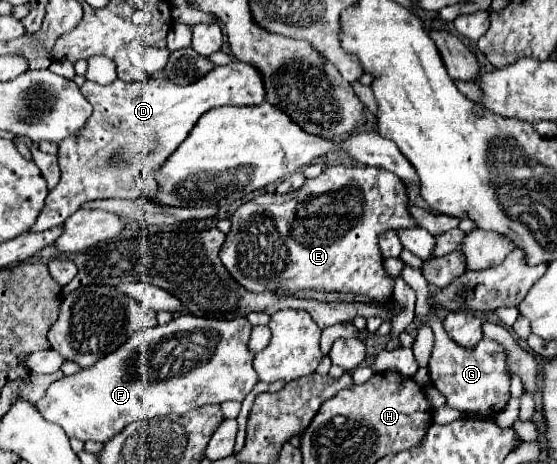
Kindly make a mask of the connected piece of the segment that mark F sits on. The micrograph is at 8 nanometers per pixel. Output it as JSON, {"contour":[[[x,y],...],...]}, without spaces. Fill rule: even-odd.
{"contour":[[[183,315],[179,319],[187,321],[181,327],[181,331],[177,325],[173,325],[175,321],[137,331],[129,337],[129,341],[125,341],[125,345],[117,347],[117,351],[109,353],[105,359],[93,363],[93,367],[85,367],[75,375],[53,381],[47,387],[45,397],[37,401],[39,413],[51,423],[61,423],[67,437],[75,437],[83,443],[85,441],[105,443],[117,433],[121,433],[133,421],[153,419],[157,415],[169,415],[169,413],[185,415],[209,403],[243,401],[245,395],[259,381],[253,369],[255,353],[249,349],[249,333],[251,333],[249,321],[245,317],[225,321],[225,319],[205,319],[195,315]],[[191,331],[213,331],[217,333],[217,337],[221,337],[213,351],[213,357],[207,363],[193,367],[183,377],[169,377],[169,379],[151,379],[147,367],[133,365],[133,361],[137,361],[139,357],[143,359],[147,355],[149,347],[173,335],[189,335]]]}

